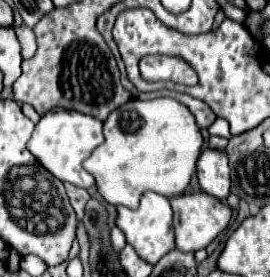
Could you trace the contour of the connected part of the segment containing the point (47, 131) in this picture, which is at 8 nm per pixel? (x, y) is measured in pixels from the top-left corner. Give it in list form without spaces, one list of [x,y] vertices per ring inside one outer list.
[[[56,108],[52,112],[46,112],[40,122],[34,128],[34,134],[28,142],[28,150],[36,156],[36,160],[50,170],[58,180],[70,182],[82,188],[94,186],[94,176],[88,174],[82,166],[82,162],[92,154],[92,150],[104,142],[102,136],[102,122],[96,120],[94,116],[80,114],[76,110],[62,110]]]

